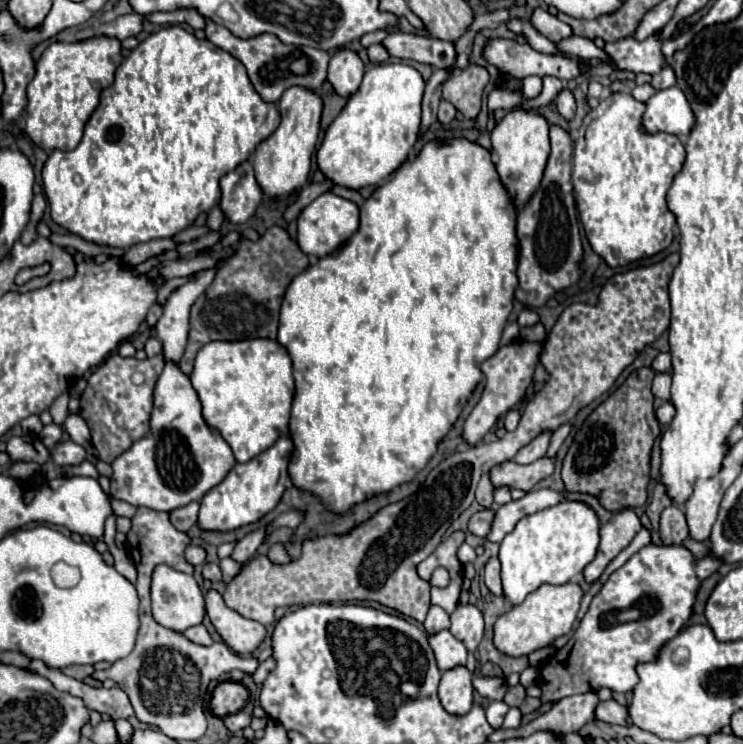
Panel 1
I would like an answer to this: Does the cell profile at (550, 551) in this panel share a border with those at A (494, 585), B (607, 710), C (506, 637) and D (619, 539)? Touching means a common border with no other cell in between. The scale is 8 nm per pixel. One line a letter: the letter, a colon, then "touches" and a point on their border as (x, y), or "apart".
A: touches (500, 574)
B: apart
C: touches (539, 586)
D: touches (596, 550)

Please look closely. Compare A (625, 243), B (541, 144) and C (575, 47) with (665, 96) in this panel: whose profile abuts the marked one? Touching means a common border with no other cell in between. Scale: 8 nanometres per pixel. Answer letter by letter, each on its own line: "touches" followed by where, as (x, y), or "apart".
A: touches (658, 130)
B: apart
C: apart

